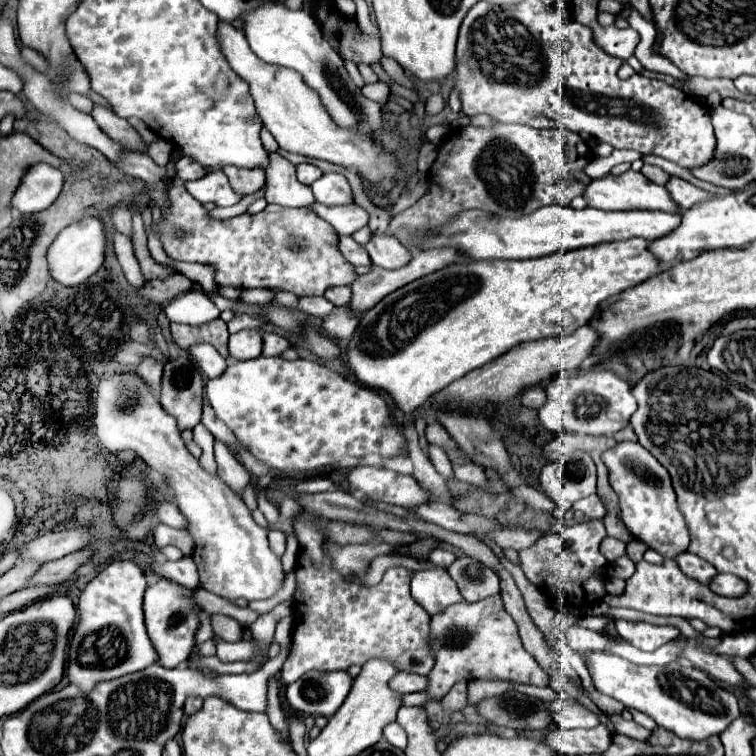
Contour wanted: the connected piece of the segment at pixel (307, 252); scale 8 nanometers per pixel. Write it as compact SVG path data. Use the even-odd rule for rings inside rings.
M173 183L167 191L167 207L161 209L161 223L151 227L159 237L165 253L173 261L203 263L215 267L217 287L235 287L235 289L281 289L291 291L297 297L303 295L323 295L325 289L335 285L351 285L357 273L347 259L343 259L337 247L335 229L317 217L311 209L291 209L279 205L267 205L261 213L243 213L231 219L211 219L197 199L193 199L181 183Z

